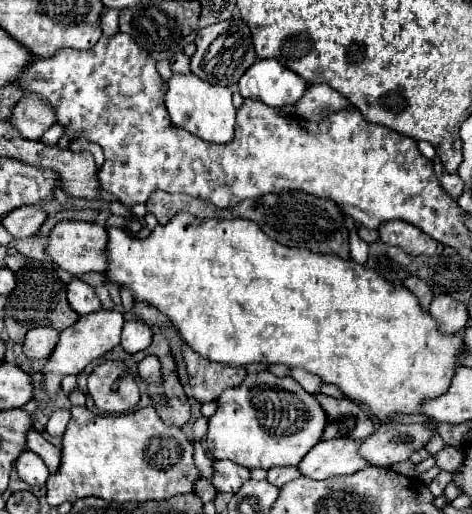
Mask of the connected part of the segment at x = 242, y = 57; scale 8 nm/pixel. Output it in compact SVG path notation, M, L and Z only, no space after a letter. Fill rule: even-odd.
M241 18L221 20L207 28L201 28L195 38L195 44L197 44L197 52L191 58L191 72L209 84L217 84L217 86L237 84L243 72L257 60L251 40L251 30L247 22Z

